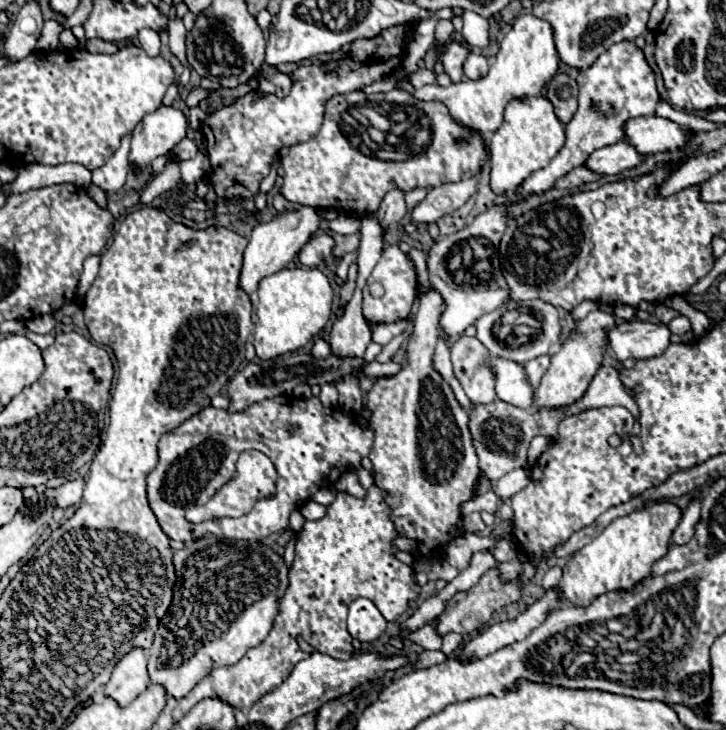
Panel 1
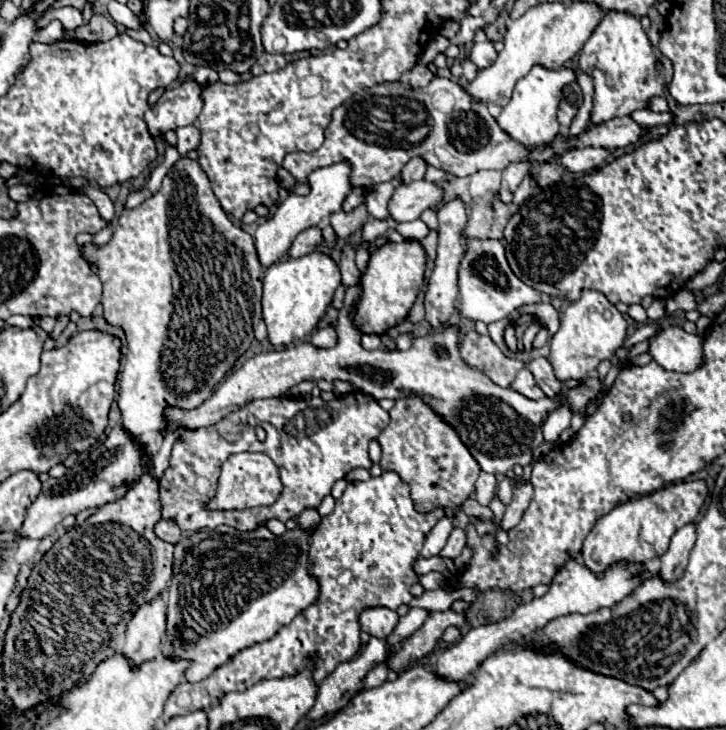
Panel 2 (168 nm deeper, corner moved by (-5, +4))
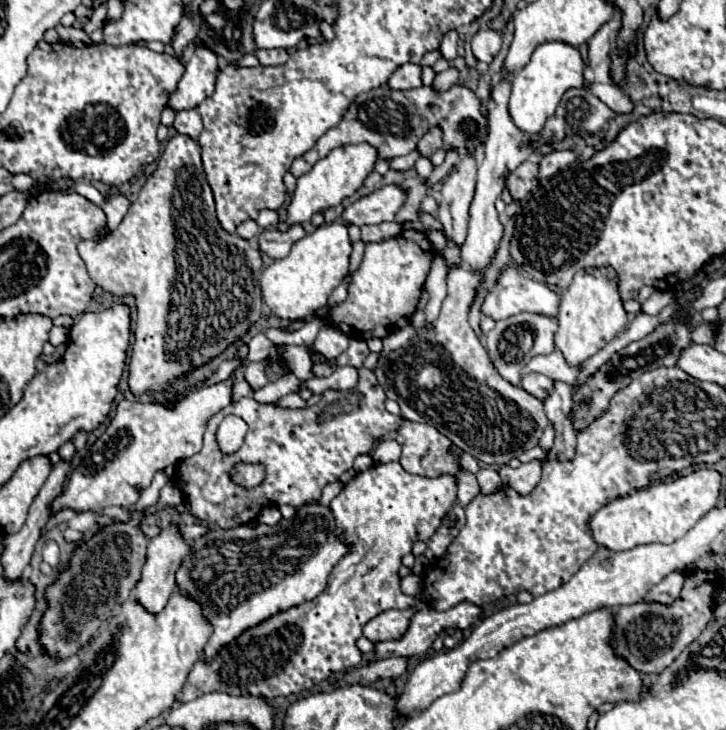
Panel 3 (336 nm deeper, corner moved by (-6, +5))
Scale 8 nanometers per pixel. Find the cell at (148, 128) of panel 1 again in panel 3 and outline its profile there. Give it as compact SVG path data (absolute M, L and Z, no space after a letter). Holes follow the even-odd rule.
M198 43L184 57L186 73L178 83L178 91L170 97L170 107L176 111L198 107L206 95L214 93L216 75L218 75L218 57L212 49Z

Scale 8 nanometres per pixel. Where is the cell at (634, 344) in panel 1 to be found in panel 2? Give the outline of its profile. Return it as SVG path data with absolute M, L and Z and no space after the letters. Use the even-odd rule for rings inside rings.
M667 326L649 338L647 352L665 370L693 372L701 364L701 344L699 336L687 334L679 326Z

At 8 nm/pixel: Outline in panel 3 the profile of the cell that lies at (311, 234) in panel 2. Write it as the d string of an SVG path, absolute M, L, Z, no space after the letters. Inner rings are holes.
M290 225L286 231L280 231L280 229L266 229L258 235L258 245L260 245L260 251L264 251L268 257L272 259L282 259L290 253L290 247L302 239L304 229L302 225Z

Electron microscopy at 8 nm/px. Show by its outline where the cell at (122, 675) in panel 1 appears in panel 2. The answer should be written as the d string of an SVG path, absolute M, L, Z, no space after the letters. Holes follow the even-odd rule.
M153 600L143 604L127 624L121 654L137 670L141 664L161 656L161 640L165 636L165 602Z

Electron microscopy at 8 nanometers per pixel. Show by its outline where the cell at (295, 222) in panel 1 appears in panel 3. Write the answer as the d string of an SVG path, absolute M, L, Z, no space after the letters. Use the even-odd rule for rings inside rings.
M370 143L344 145L344 147L336 147L334 151L330 151L330 155L320 159L306 175L298 177L298 187L296 187L290 207L288 207L288 219L286 219L286 223L280 223L278 229L284 231L288 225L294 225L300 221L306 223L306 221L310 221L310 217L314 213L340 205L342 199L354 195L358 191L358 187L362 187L364 179L370 175L376 161L378 161L378 151Z

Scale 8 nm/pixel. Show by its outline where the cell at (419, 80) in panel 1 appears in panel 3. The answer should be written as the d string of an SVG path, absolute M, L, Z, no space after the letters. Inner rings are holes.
M406 63L406 65L398 67L398 71L394 71L394 75L390 75L390 79L388 79L386 85L390 89L400 89L400 91L422 87L420 73L422 73L422 67L418 67L414 63Z

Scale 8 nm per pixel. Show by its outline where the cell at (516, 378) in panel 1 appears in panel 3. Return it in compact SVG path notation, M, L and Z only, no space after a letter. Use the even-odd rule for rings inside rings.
M528 373L522 377L522 389L526 389L528 393L532 393L538 399L546 399L552 385L554 385L554 381L540 373Z

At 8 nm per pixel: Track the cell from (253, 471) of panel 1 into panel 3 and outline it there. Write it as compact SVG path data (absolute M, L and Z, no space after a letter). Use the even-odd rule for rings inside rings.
M242 463L242 465L236 465L234 471L232 471L232 479L236 483L240 483L242 487L258 485L262 481L262 475L264 475L262 465L246 465L246 463Z

